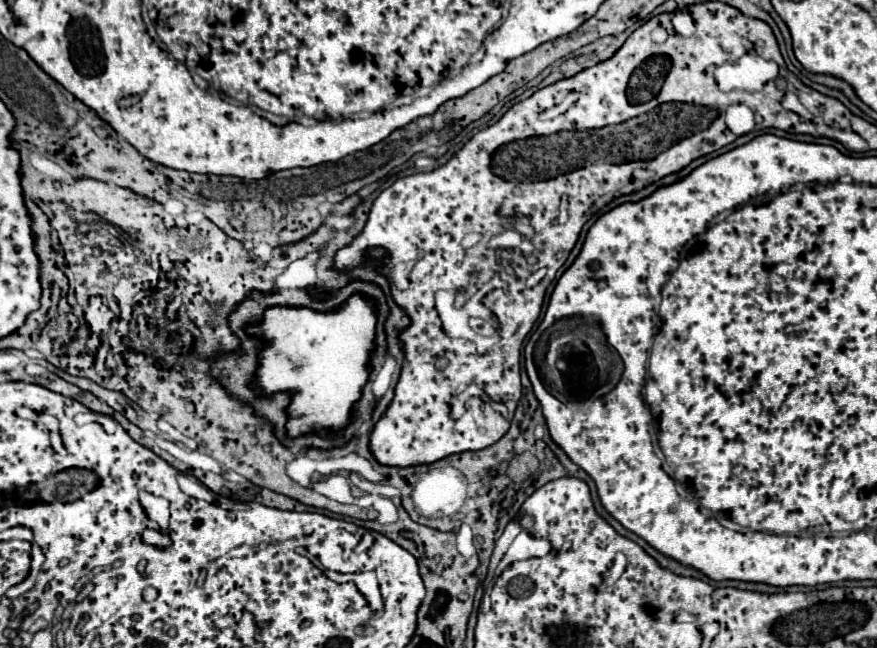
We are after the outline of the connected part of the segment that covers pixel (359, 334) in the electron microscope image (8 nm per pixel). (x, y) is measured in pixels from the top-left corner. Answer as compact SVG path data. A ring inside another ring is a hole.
M360 295L350 297L348 303L346 303L340 311L336 311L336 313L316 313L316 311L304 309L304 307L302 307L302 309L294 309L294 307L272 307L272 309L266 311L264 323L262 323L260 327L248 327L248 333L260 335L260 337L264 337L264 339L270 343L270 345L264 347L262 353L260 353L260 369L256 371L256 383L254 383L254 385L262 387L264 393L268 393L268 395L272 395L272 393L276 393L276 391L288 391L288 393L292 393L292 403L290 403L290 409L288 409L288 423L286 423L286 429L288 429L288 435L290 435L290 437L298 437L298 435L310 433L310 431L314 431L314 433L318 433L318 435L324 435L328 429L338 431L338 429L342 429L342 427L348 425L350 413L352 413L352 405L360 399L360 391L362 391L364 383L368 381L368 359L370 359L370 351L374 349L374 329L376 329L374 305L372 305L372 301L368 301L368 299L360 297Z

